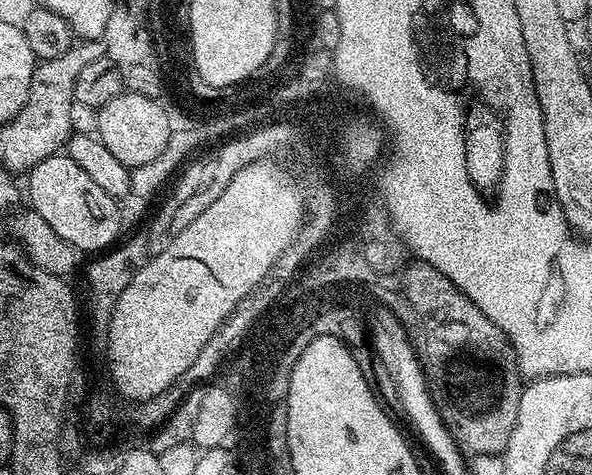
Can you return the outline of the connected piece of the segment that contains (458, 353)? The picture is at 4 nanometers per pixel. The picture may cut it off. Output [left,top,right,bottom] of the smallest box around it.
[406,268,525,457]

